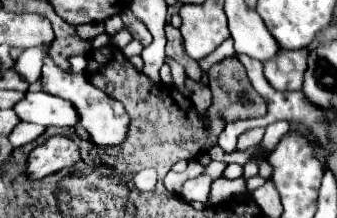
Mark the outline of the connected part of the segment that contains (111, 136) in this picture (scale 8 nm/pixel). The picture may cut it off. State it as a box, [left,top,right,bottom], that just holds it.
[43,55,129,147]

